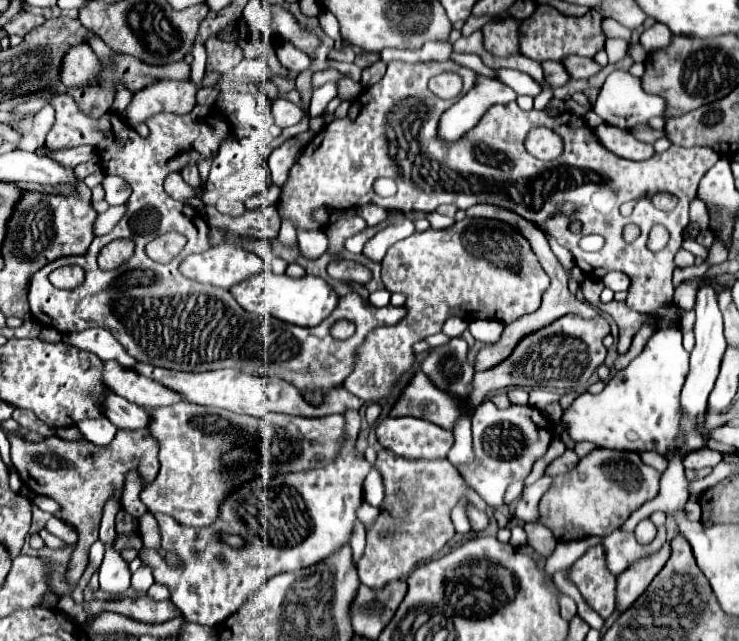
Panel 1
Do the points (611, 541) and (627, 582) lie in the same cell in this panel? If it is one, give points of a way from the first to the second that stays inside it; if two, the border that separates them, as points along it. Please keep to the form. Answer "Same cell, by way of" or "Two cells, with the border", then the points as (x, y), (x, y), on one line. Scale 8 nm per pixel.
Two cells, with the border (617, 575), (627, 571), (639, 559), (655, 555), (667, 542)

